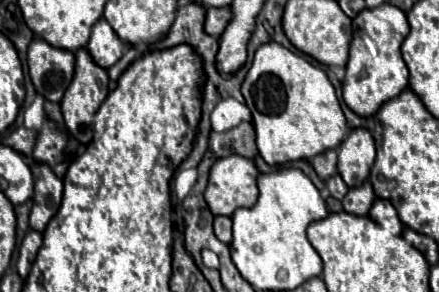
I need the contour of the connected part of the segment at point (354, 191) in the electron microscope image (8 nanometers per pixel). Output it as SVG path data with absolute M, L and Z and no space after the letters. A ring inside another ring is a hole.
M365 180L361 186L349 188L347 196L343 198L343 210L349 214L367 214L373 200L375 200L373 186L369 180Z

